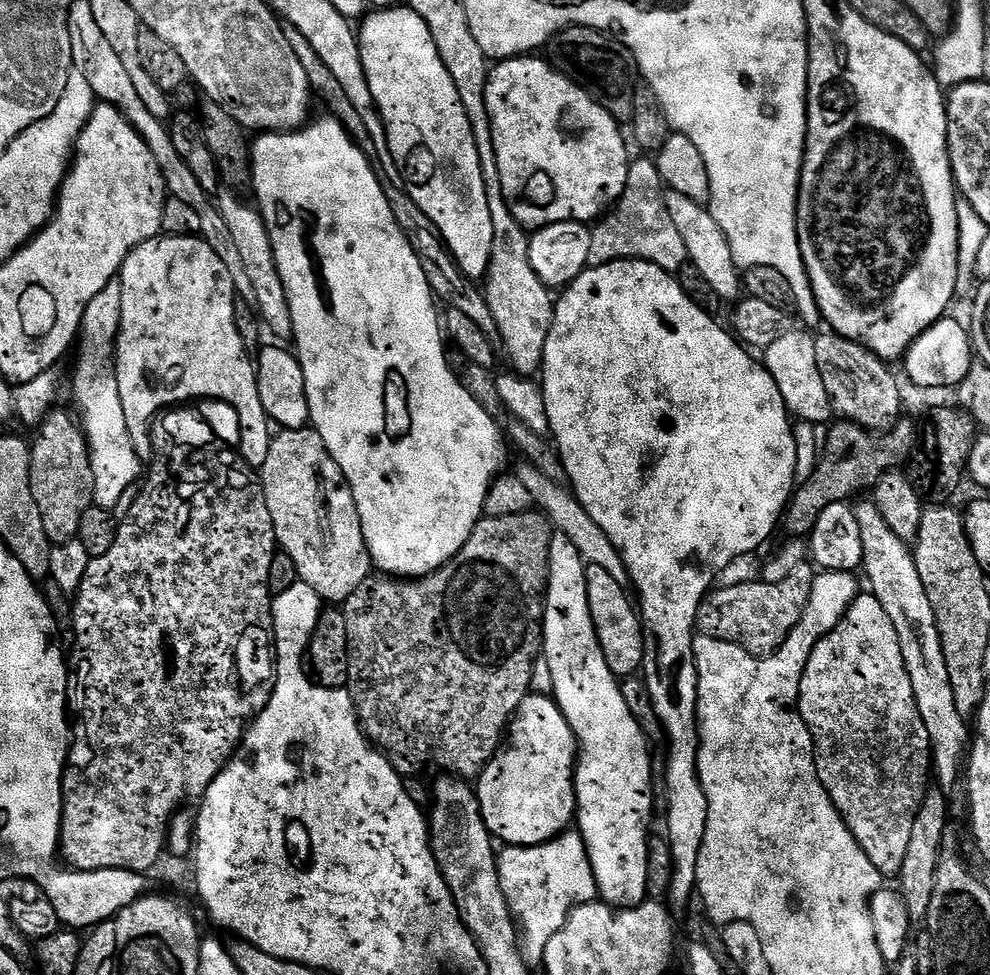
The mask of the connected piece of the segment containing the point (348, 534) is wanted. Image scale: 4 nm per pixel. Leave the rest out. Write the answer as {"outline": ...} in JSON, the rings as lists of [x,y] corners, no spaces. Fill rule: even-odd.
{"outline":[[[311,426],[307,428],[283,429],[273,435],[270,454],[266,454],[266,462],[259,468],[258,473],[261,485],[264,488],[266,506],[270,510],[272,521],[274,522],[277,545],[286,554],[290,554],[290,558],[296,567],[297,577],[303,583],[310,585],[320,595],[321,601],[327,602],[332,606],[343,605],[344,601],[350,598],[350,594],[354,594],[354,590],[358,590],[358,586],[362,586],[362,582],[366,582],[366,578],[373,575],[374,565],[372,563],[372,556],[369,554],[368,547],[366,546],[366,538],[362,534],[362,522],[358,518],[358,506],[354,502],[354,494],[350,490],[350,486],[346,482],[338,462],[334,462],[330,450],[326,450],[326,442],[322,442],[322,438],[316,433],[316,429]]]}

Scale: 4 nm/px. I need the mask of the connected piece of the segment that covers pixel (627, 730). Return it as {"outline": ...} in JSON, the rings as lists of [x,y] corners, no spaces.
{"outline":[[[553,535],[548,559],[548,595],[544,602],[543,663],[548,663],[548,676],[552,679],[551,695],[566,714],[566,722],[576,735],[579,756],[576,761],[576,818],[578,831],[594,870],[599,899],[614,909],[635,908],[645,903],[646,854],[648,853],[648,823],[652,820],[652,756],[648,737],[634,722],[626,698],[622,698],[620,680],[606,666],[598,634],[586,598],[586,565],[570,538]]]}

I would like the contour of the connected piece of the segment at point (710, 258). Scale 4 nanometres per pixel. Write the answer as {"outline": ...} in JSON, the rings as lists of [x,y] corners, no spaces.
{"outline":[[[669,191],[664,201],[666,210],[670,210],[670,218],[674,221],[674,227],[678,230],[682,242],[686,242],[690,263],[698,266],[700,273],[706,277],[706,282],[714,286],[714,294],[718,294],[721,301],[739,301],[742,296],[742,272],[736,267],[734,256],[730,254],[730,244],[726,242],[726,236],[722,234],[722,226],[714,222],[712,213],[705,205],[690,202],[690,198],[685,198],[682,194]]]}

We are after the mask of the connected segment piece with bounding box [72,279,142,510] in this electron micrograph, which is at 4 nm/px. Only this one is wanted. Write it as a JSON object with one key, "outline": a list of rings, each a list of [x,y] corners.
{"outline":[[[119,279],[106,282],[102,291],[86,306],[86,314],[80,323],[78,349],[80,357],[76,360],[76,373],[72,376],[72,396],[76,399],[75,411],[78,413],[80,427],[84,429],[84,437],[88,440],[88,453],[94,470],[95,507],[115,509],[115,504],[132,488],[132,483],[140,476],[142,461],[134,450],[134,442],[130,442],[130,430],[126,430],[126,414],[122,410],[122,398],[118,398],[118,382],[114,367],[114,349],[116,335],[120,332],[122,322],[122,286]]]}

